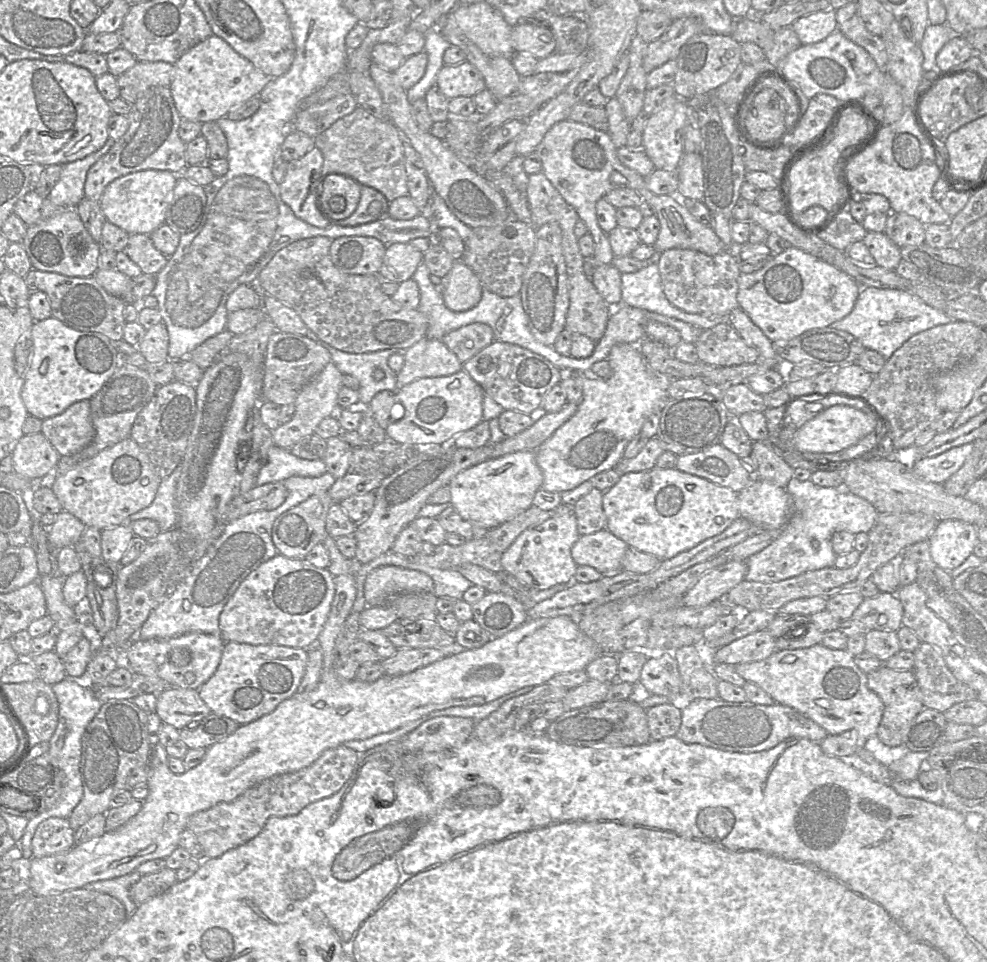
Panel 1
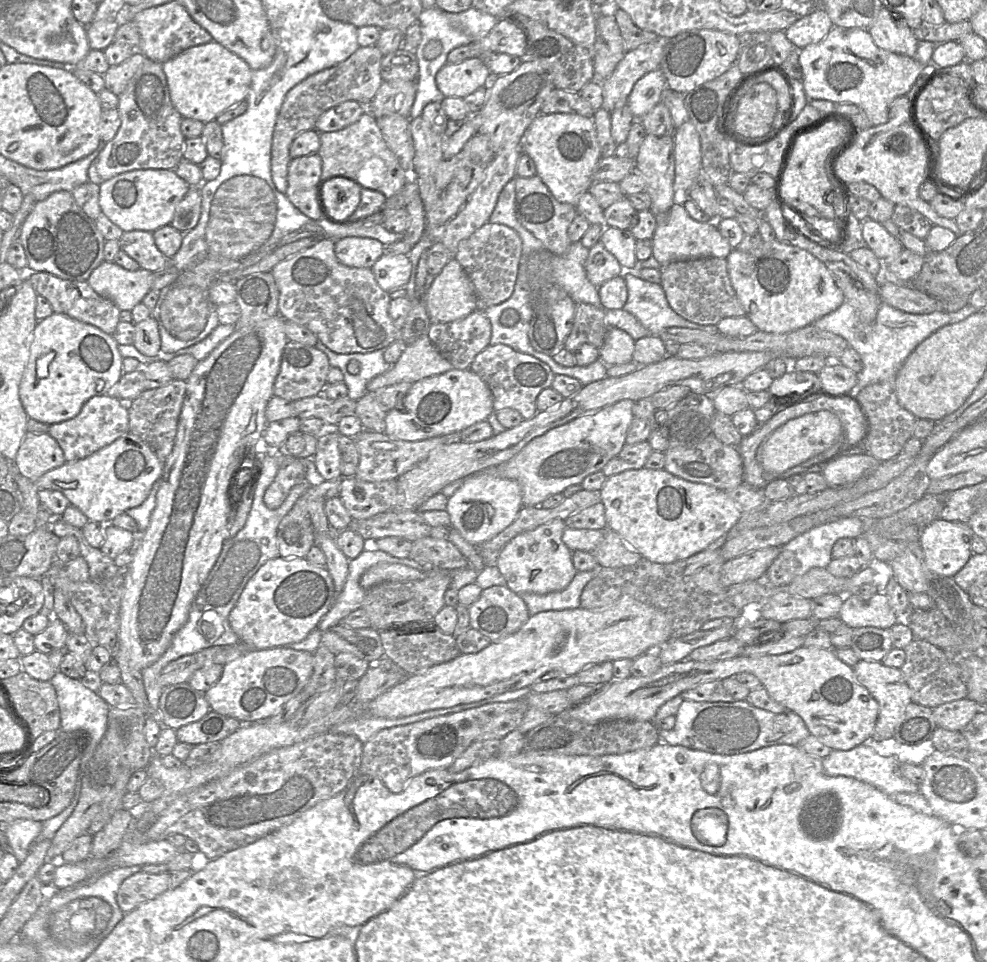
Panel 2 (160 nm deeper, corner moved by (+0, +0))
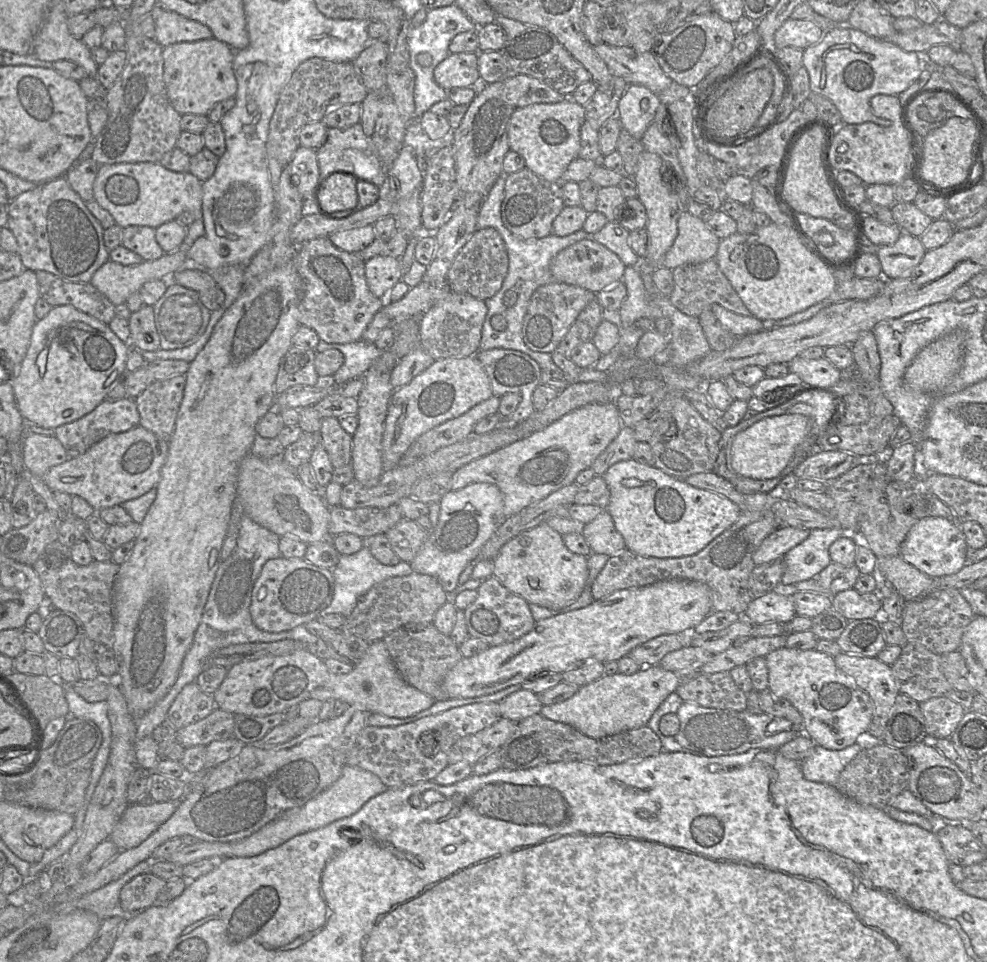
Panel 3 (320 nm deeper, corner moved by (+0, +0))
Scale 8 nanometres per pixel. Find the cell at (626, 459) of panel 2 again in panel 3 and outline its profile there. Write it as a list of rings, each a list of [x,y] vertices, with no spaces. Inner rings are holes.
[[[622,426],[617,437],[595,459],[590,468],[595,475],[602,476],[615,463],[633,459],[636,443],[633,428]]]

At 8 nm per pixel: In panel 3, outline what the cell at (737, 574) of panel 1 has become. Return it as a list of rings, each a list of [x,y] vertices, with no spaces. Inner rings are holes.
[[[780,526],[768,537],[753,554],[756,566],[769,563],[783,556],[792,548],[803,542],[810,534],[809,529]]]

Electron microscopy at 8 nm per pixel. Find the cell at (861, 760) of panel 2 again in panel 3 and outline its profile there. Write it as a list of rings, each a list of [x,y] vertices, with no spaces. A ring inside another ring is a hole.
[[[854,743],[842,750],[815,746],[813,754],[801,763],[806,780],[835,786],[840,773],[863,748]]]

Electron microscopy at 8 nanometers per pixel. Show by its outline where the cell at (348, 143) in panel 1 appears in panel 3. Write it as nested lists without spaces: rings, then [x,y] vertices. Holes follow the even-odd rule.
[[[360,122],[346,129],[328,128],[324,144],[317,150],[317,159],[320,181],[325,180],[332,173],[343,172],[365,178],[378,187],[387,185],[387,170]]]

